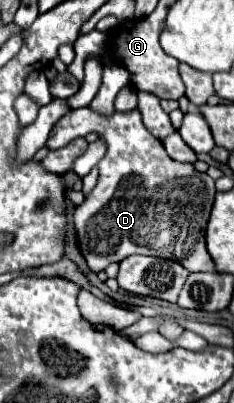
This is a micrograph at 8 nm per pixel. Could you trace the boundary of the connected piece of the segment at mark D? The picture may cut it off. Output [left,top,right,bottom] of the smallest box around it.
[46,107,214,273]

